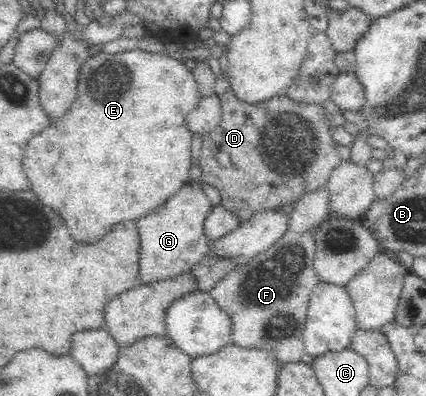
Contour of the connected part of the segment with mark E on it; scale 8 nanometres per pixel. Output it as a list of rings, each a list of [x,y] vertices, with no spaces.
[[[151,43],[120,53],[104,50],[82,67],[78,99],[70,111],[30,139],[24,171],[32,189],[44,203],[64,215],[78,241],[94,243],[120,221],[137,220],[190,180],[193,133],[186,119],[202,98],[192,70]]]

